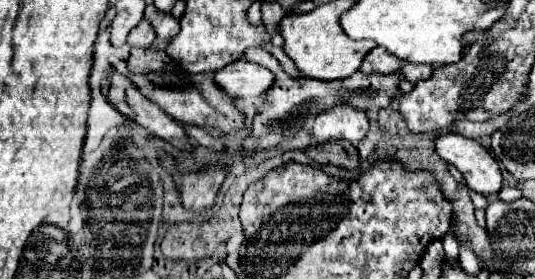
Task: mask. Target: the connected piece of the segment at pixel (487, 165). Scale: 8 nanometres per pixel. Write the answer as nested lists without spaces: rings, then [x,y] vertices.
[[[456,133],[440,135],[436,139],[436,151],[446,163],[454,165],[462,173],[468,189],[484,197],[500,193],[500,187],[502,187],[500,165],[474,139],[468,139]]]

